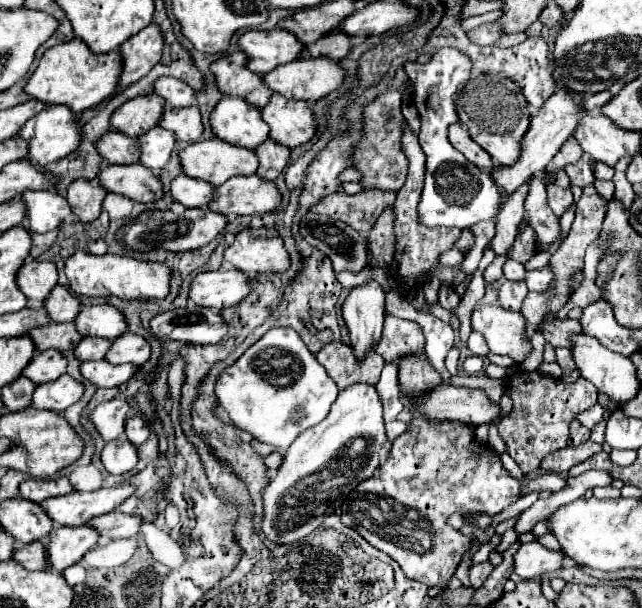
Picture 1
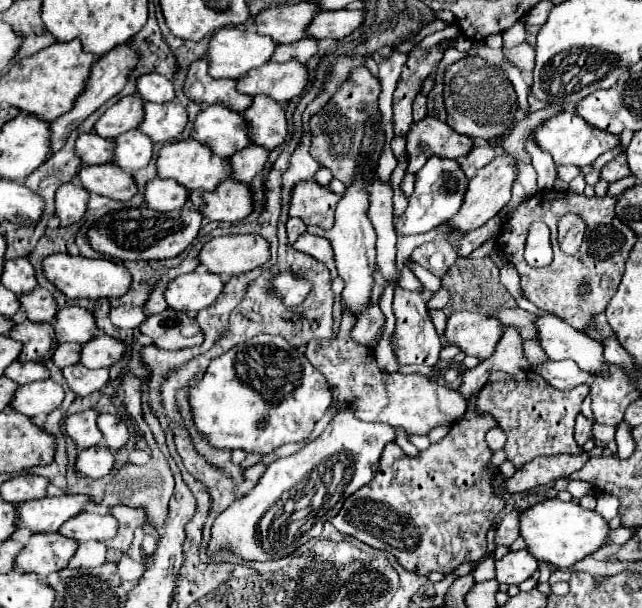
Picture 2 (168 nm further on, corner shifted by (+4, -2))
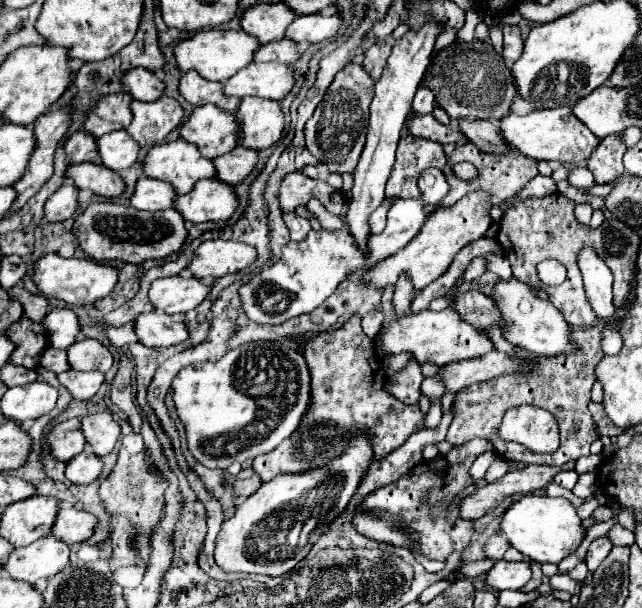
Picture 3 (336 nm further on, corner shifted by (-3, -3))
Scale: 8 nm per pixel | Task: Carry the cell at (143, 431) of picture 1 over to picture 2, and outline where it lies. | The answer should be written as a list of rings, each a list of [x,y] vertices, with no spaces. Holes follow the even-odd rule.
[[[101,413],[97,417],[97,427],[101,429],[103,433],[103,441],[105,441],[105,447],[107,449],[121,449],[127,439],[129,439],[129,431],[127,431],[127,425],[123,423],[123,419],[119,415],[109,415],[109,413]]]

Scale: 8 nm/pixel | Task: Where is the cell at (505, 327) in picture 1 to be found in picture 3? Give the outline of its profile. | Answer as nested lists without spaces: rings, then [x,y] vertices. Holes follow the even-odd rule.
[[[444,308],[440,312],[424,310],[420,314],[408,314],[404,320],[394,320],[392,326],[388,328],[388,332],[384,334],[382,346],[376,344],[376,348],[380,352],[384,350],[384,354],[400,354],[400,352],[408,350],[416,356],[416,360],[420,364],[422,362],[436,362],[440,366],[446,366],[452,362],[478,358],[478,356],[486,354],[488,350],[492,350],[494,342],[486,332],[482,332],[476,326],[462,320],[460,314],[456,314],[456,310]]]

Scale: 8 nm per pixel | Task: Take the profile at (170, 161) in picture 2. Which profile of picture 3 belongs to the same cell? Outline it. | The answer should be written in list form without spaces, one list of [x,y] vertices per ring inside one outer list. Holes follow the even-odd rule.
[[[178,138],[176,142],[166,142],[166,144],[156,144],[150,148],[146,160],[144,160],[144,174],[150,178],[166,180],[170,182],[178,194],[188,194],[194,184],[202,178],[216,178],[216,168],[214,162],[204,158],[196,146],[188,144],[186,140]]]

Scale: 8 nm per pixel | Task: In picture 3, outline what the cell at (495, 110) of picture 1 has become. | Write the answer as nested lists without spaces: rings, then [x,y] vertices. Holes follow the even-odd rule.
[[[452,42],[434,58],[426,86],[434,92],[438,106],[442,106],[452,120],[502,120],[510,114],[512,98],[516,96],[512,72],[488,42]]]

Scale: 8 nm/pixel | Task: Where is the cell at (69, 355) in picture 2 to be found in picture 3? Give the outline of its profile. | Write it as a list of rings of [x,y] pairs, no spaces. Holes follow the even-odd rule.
[[[48,346],[48,350],[44,350],[42,358],[40,358],[40,366],[60,374],[64,370],[70,368],[70,362],[68,362],[68,352],[66,350],[54,350],[52,346]]]

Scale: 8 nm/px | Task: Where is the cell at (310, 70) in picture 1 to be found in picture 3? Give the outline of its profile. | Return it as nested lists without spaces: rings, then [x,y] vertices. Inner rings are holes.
[[[280,62],[246,66],[228,82],[224,82],[224,94],[230,96],[260,96],[270,100],[282,100],[294,88],[294,68]]]

